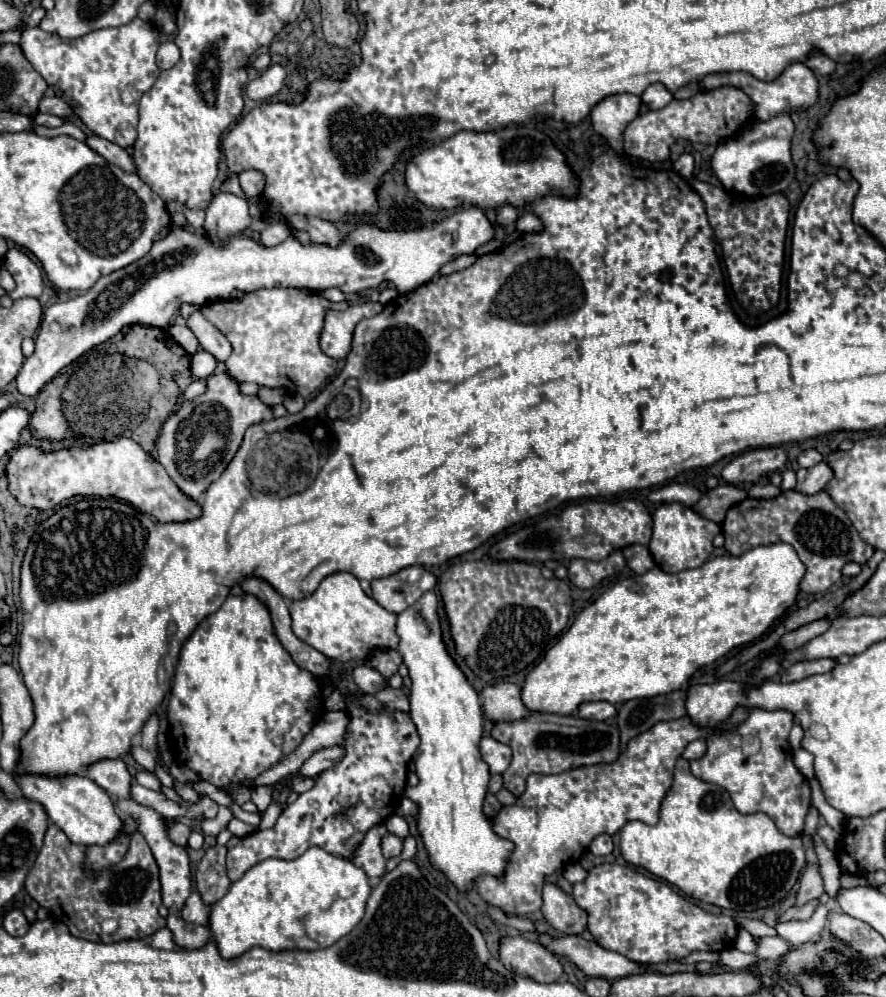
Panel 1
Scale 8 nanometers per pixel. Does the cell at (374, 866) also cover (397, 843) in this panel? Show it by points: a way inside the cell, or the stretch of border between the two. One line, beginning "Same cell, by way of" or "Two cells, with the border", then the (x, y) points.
Two cells, with the border (388, 833), (386, 833), (383, 836), (383, 838), (381, 838), (381, 852), (384, 854), (384, 857), (388, 860)

